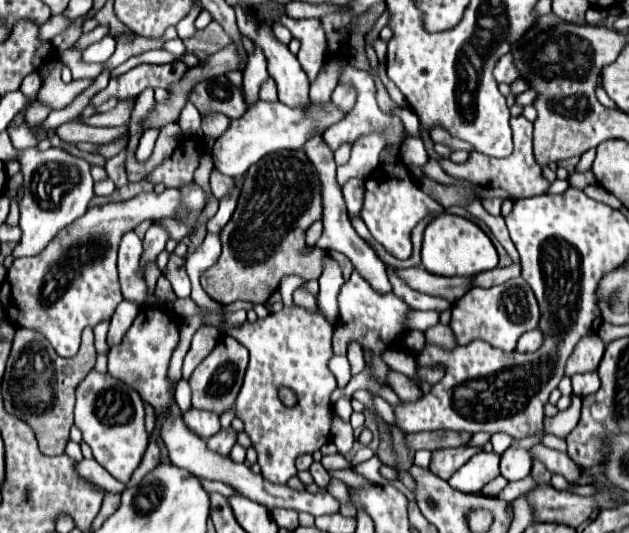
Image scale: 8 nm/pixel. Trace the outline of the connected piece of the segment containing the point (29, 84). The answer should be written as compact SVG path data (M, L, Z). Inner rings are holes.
M29 74L29 76L25 76L25 80L23 80L23 84L21 84L21 92L25 94L25 96L29 96L31 98L31 102L35 100L35 96L37 96L37 90L39 90L39 76L33 76L33 74Z

